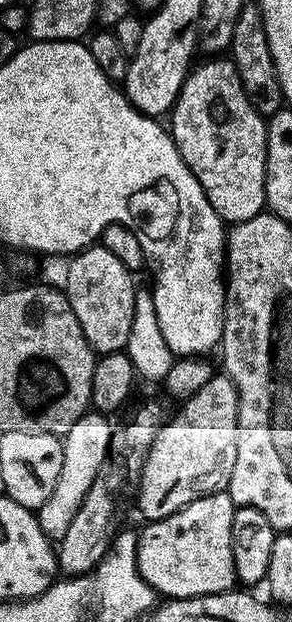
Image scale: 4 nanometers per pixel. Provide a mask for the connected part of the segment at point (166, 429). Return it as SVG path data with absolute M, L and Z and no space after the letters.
M217 373L193 397L182 404L183 407L175 416L168 418L160 427L153 445L143 462L143 470L139 472L139 511L144 520L164 519L197 501L201 497L209 497L218 491L226 491L233 477L233 464L237 462L237 409L239 398L233 381L226 374Z

